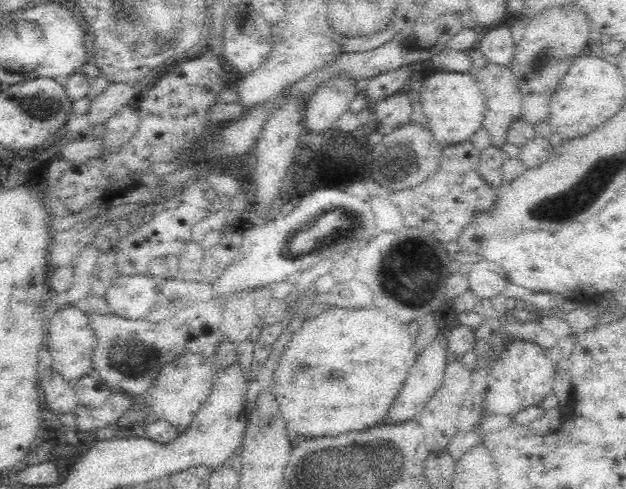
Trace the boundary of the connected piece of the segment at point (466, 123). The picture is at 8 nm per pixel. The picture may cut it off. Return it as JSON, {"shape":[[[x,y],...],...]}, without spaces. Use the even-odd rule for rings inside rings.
{"shape":[[[424,71],[416,81],[420,88],[420,103],[428,119],[427,128],[433,134],[434,140],[438,141],[442,147],[468,141],[470,136],[481,129],[485,100],[476,84],[477,80],[470,74],[473,72]]]}

